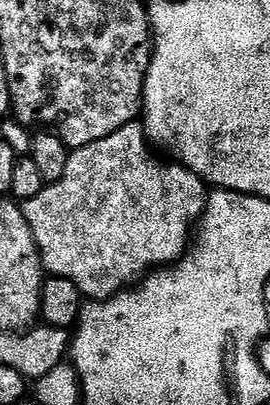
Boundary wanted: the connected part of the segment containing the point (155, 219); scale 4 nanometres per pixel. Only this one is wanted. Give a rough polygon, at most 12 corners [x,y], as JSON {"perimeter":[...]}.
{"perimeter":[[138,123],[21,202],[43,270],[106,301],[180,260],[208,186]]}

